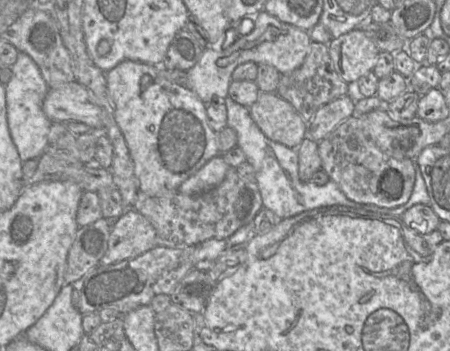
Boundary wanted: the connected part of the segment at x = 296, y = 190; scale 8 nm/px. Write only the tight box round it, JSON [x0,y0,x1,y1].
[224,96,430,220]

